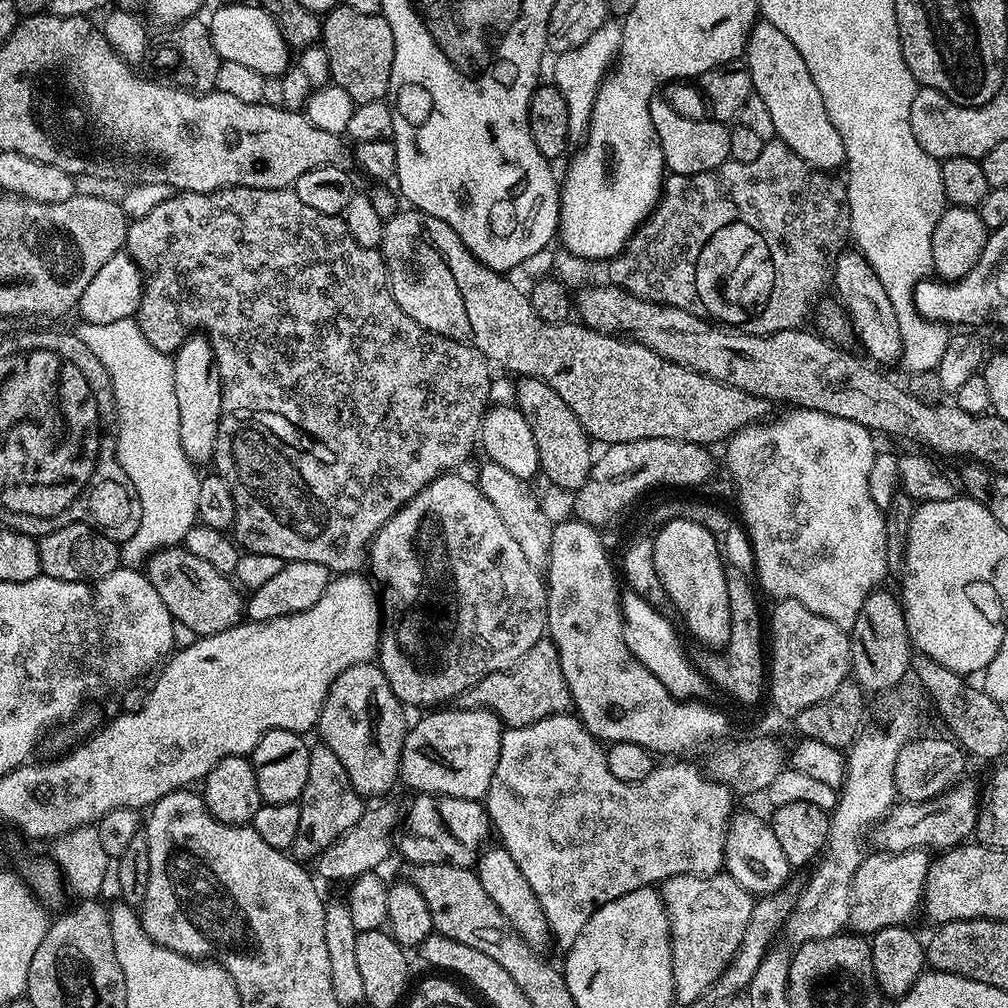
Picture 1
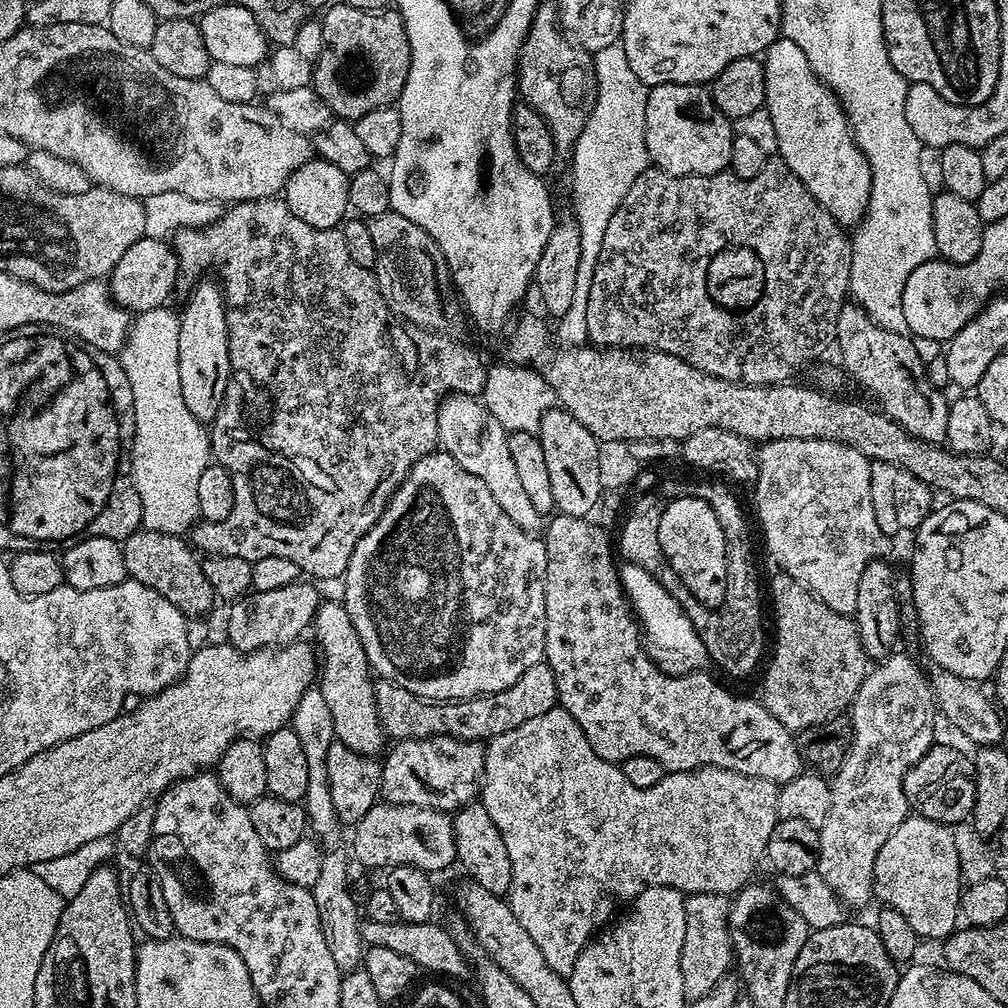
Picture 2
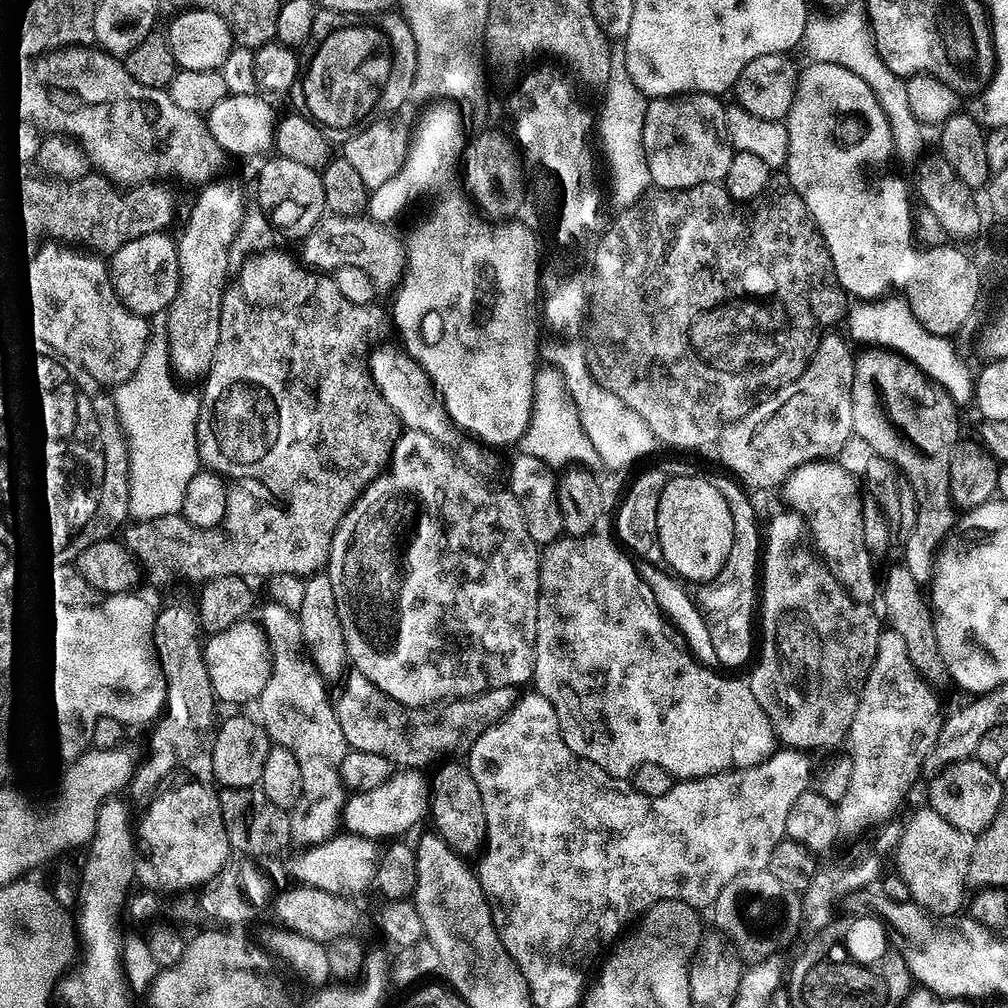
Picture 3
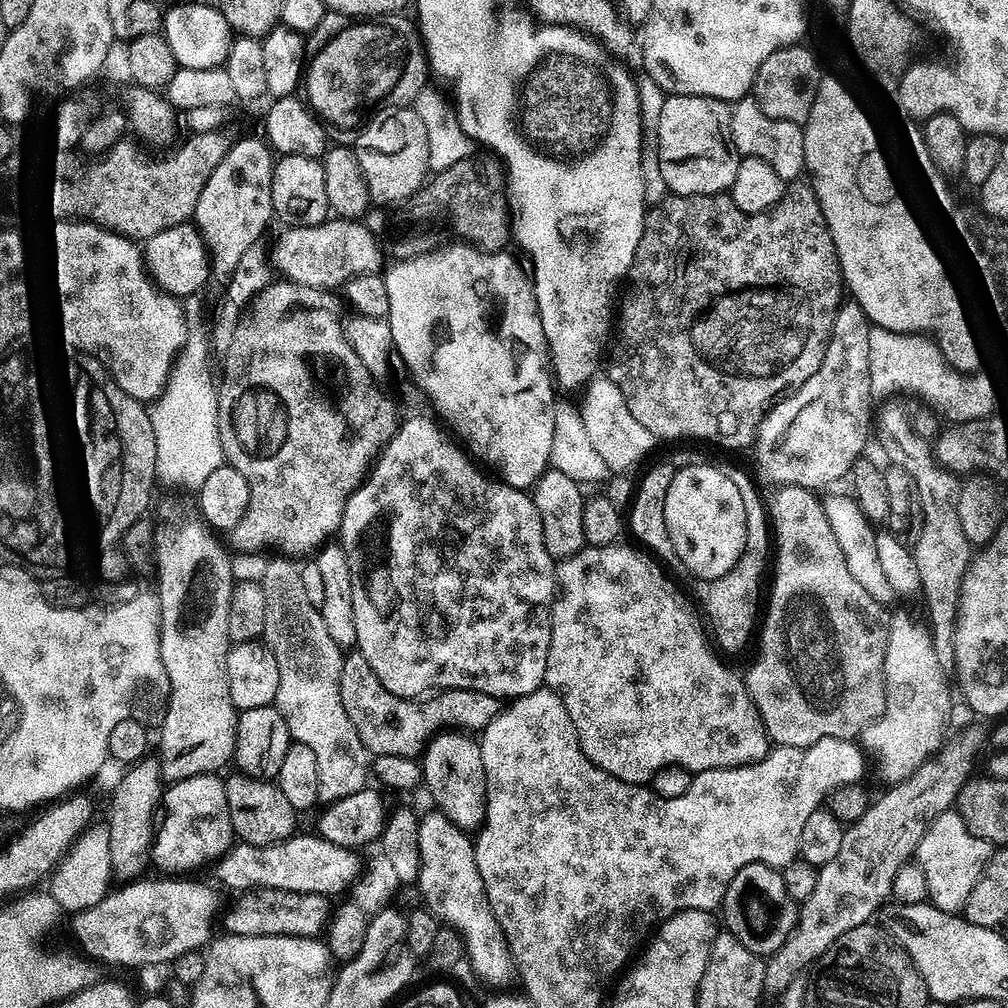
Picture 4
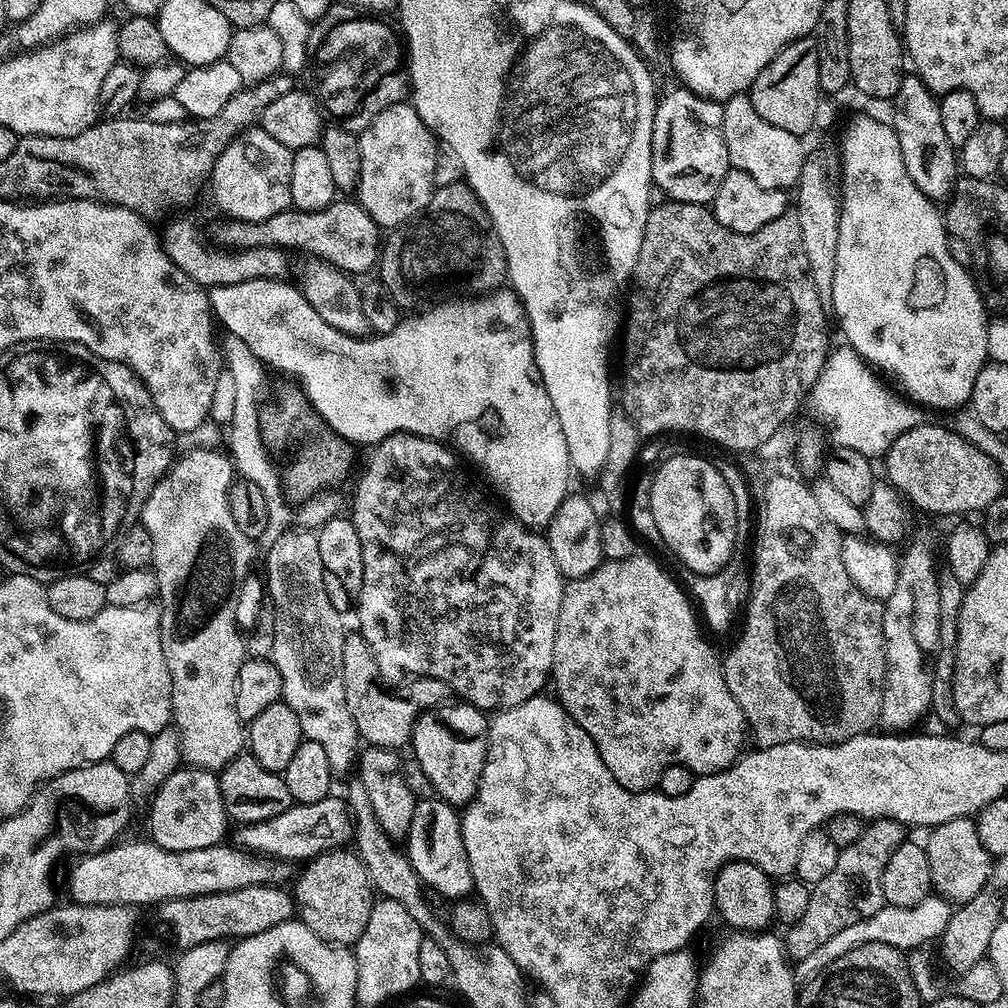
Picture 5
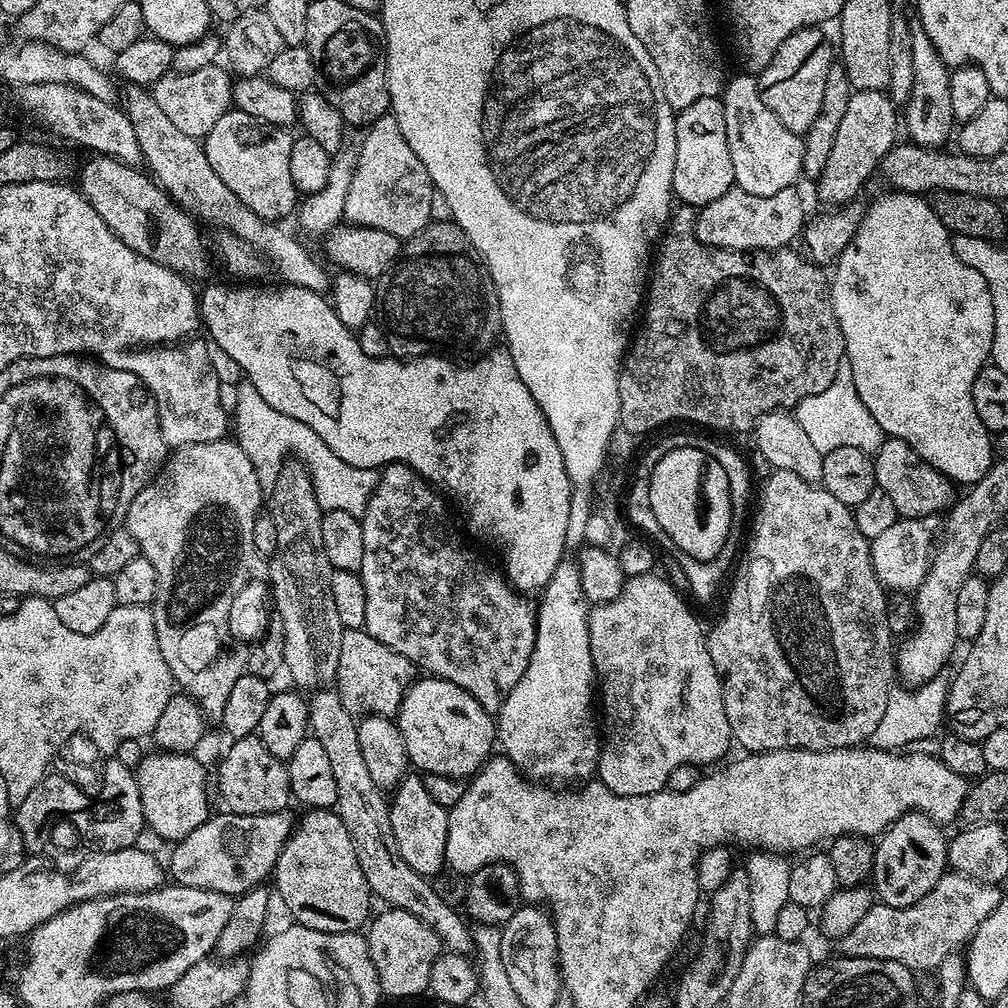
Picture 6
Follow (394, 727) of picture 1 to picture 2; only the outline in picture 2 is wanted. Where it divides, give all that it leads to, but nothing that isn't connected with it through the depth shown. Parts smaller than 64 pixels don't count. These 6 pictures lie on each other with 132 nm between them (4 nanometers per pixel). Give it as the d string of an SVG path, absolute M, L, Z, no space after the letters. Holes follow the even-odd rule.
M325 599L316 608L316 617L310 628L313 633L316 631L318 648L320 643L322 663L318 668L318 689L330 710L335 739L342 741L359 756L379 757L385 751L386 737L376 709L374 673L368 666L366 650L362 650L354 622L350 622L350 614L346 614L339 599Z

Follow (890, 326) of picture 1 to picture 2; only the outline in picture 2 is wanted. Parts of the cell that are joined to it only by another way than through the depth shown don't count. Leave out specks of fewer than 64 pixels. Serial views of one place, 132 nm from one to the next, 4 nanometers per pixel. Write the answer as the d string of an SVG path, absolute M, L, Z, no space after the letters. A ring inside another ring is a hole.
M848 302L838 318L836 344L844 359L843 367L846 370L848 367L862 387L869 388L874 395L880 396L879 407L885 416L927 444L943 445L947 441L949 397L944 397L928 381L928 376L924 373L926 361L921 358L916 340L911 335L894 328L882 327L858 303Z

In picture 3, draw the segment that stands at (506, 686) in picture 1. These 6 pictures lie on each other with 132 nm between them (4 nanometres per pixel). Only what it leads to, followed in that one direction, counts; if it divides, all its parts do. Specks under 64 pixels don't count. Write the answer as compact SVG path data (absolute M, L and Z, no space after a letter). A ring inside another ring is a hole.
M355 670L349 674L341 696L334 700L349 749L382 754L404 770L424 770L427 764L435 765L445 758L459 757L456 756L459 752L460 755L467 753L480 735L507 715L518 701L516 688L492 688L477 696L461 696L423 708L411 708L380 690L366 674Z

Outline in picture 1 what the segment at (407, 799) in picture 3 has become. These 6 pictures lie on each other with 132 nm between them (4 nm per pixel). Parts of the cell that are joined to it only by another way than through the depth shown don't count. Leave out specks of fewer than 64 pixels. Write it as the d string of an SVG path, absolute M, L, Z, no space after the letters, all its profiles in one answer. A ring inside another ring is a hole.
M448 706L432 711L436 712L422 717L417 724L413 723L405 735L400 755L399 783L413 788L416 794L483 801L490 790L490 778L494 778L494 766L498 766L498 754L504 737L500 719L486 708Z

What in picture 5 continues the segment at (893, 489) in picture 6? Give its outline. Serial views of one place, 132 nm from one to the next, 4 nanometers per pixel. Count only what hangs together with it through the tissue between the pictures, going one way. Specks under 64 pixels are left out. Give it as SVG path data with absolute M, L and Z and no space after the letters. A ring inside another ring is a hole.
M917 422L910 430L898 434L882 463L888 471L887 482L903 499L912 508L921 508L932 516L983 513L1005 491L1006 480L998 474L996 463L982 450L966 443L957 431L947 432L940 424Z

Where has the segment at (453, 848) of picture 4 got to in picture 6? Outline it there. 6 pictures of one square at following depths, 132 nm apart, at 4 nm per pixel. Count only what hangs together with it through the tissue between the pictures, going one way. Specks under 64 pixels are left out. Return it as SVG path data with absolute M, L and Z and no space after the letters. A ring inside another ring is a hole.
M405 775L396 785L394 795L388 805L390 824L393 827L397 850L418 874L435 878L440 871L445 871L444 851L446 850L446 830L448 829L448 809L438 806L430 793L426 791L423 779L419 775Z

